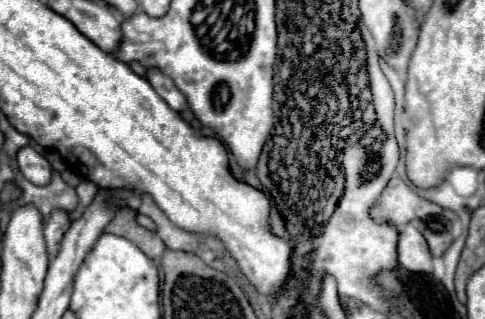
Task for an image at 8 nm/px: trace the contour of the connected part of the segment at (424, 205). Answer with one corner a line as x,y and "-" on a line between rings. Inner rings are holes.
393,177
375,205
369,209
369,215
375,223
389,223
399,227
401,223
411,223
413,219
423,219
427,215
441,215
441,207
419,197
407,183
399,177

